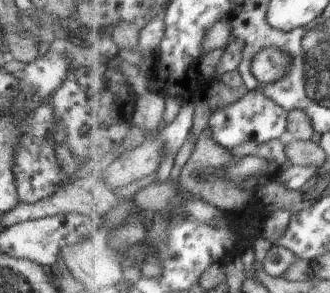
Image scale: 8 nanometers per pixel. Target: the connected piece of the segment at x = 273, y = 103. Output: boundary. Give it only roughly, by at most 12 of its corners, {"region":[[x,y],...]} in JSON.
{"region":[[261,89],[207,126],[225,148],[289,138],[290,112]]}

